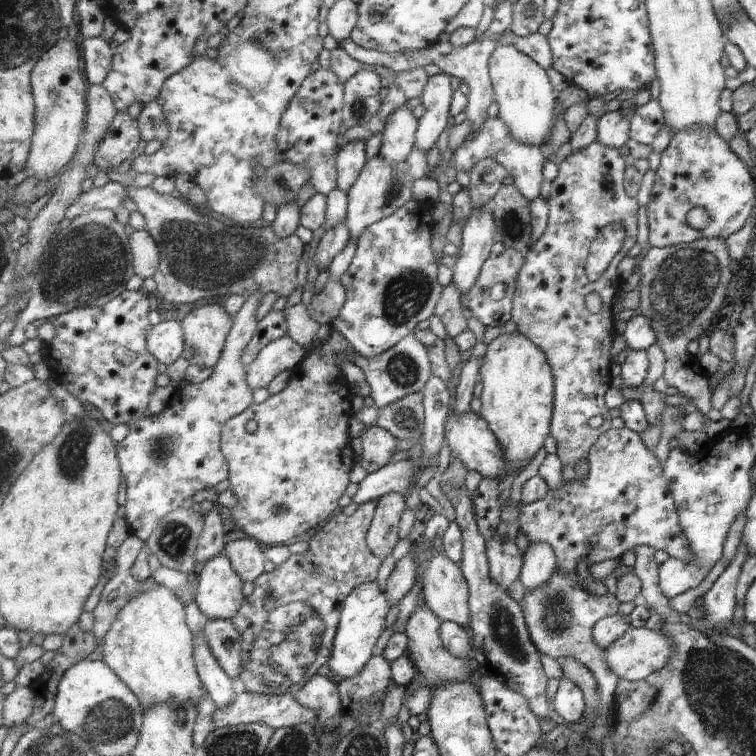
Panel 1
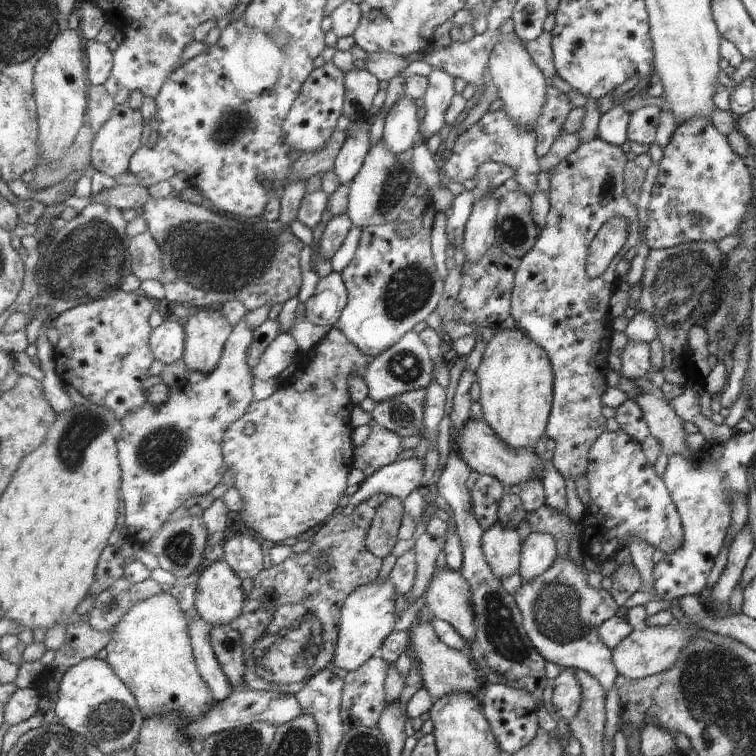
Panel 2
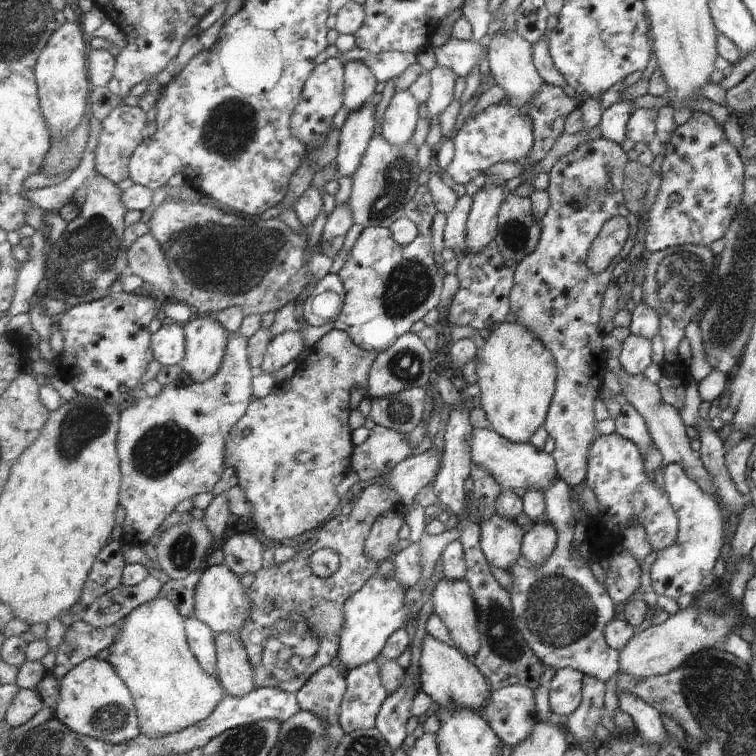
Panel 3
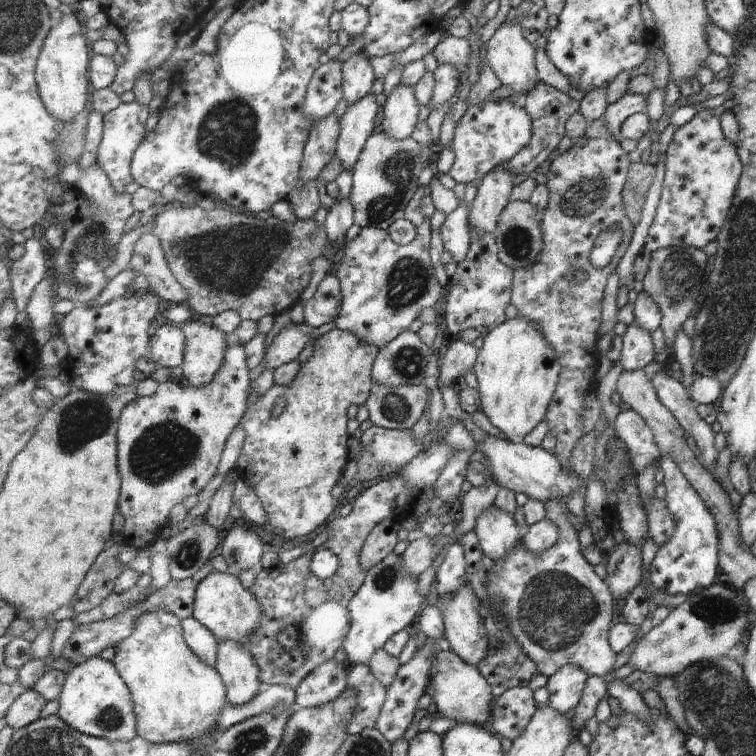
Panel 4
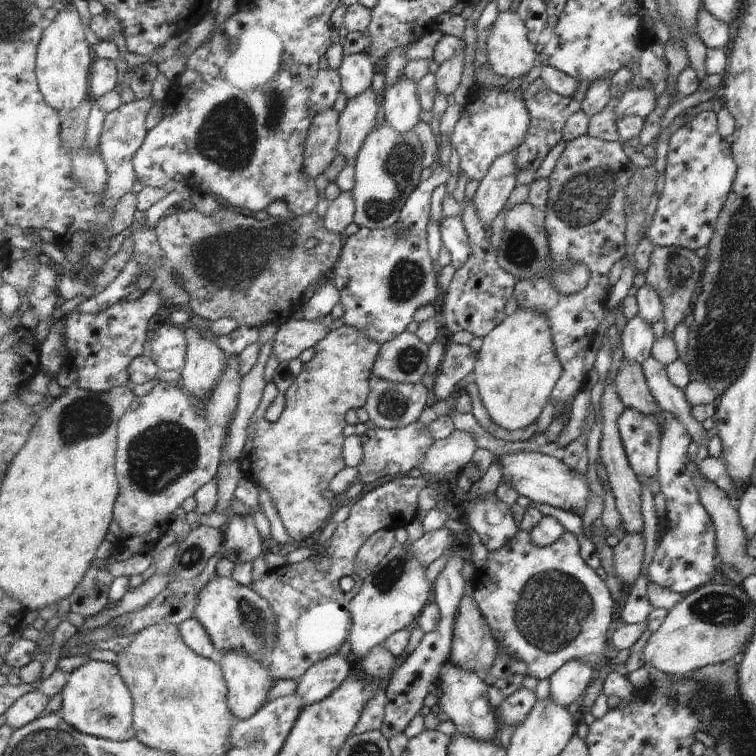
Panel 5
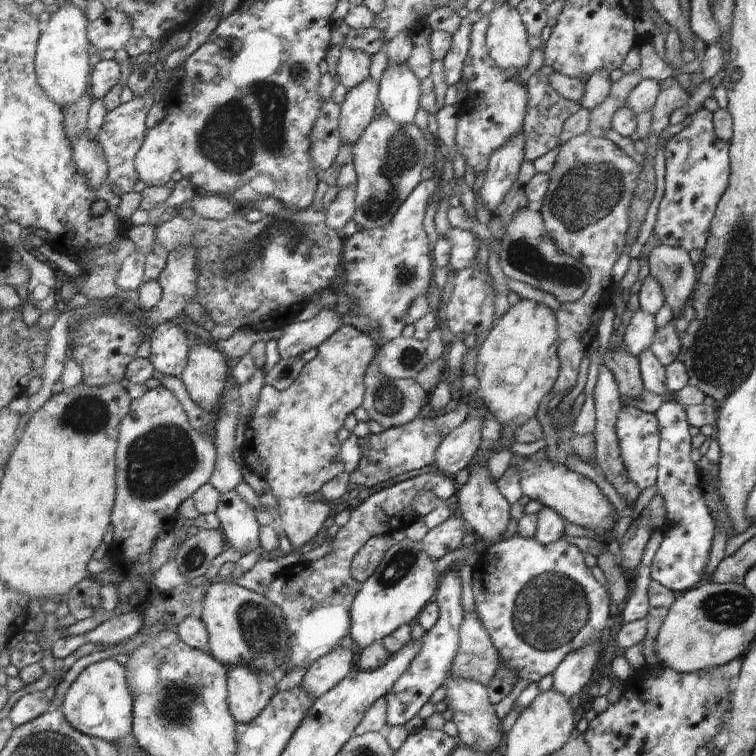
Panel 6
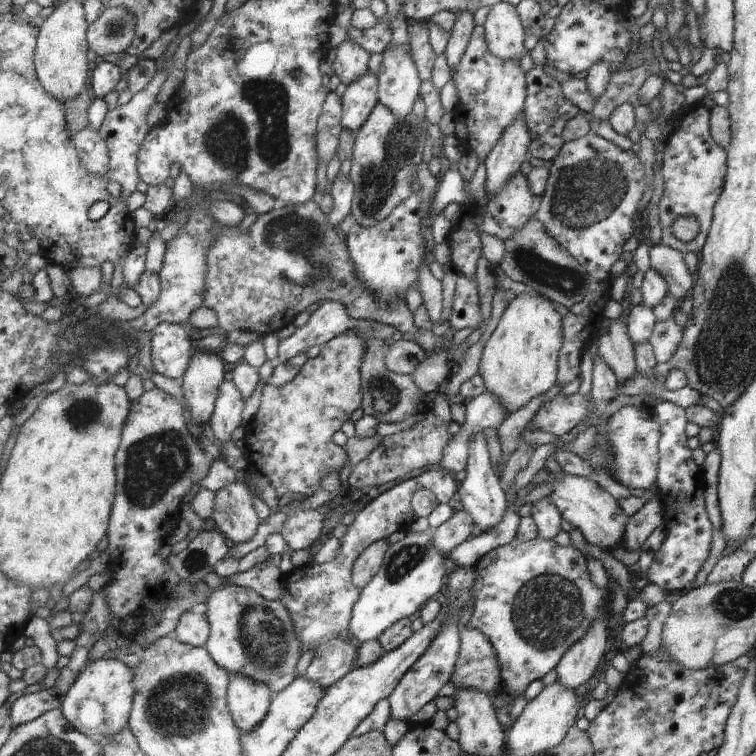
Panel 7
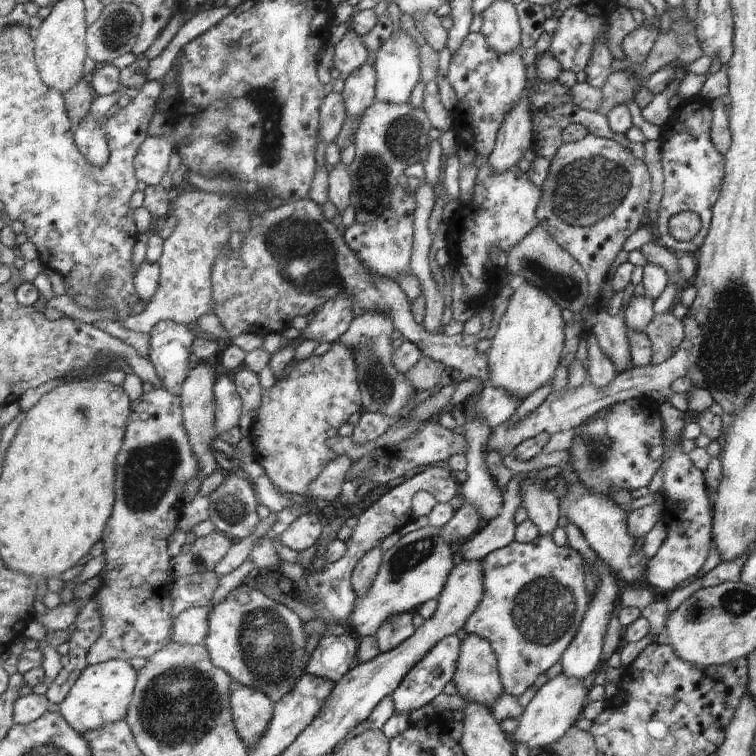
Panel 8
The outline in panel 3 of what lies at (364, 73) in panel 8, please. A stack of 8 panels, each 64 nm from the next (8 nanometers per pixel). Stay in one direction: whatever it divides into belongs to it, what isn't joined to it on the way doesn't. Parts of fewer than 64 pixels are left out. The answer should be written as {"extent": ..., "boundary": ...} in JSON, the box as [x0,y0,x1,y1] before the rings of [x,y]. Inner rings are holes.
{"extent":[336,103,377,177],"boundary":[[[365,103],[364,107],[349,112],[340,128],[340,143],[336,162],[339,177],[353,177],[362,164],[370,140],[375,135],[377,121],[375,121],[376,104]]]}

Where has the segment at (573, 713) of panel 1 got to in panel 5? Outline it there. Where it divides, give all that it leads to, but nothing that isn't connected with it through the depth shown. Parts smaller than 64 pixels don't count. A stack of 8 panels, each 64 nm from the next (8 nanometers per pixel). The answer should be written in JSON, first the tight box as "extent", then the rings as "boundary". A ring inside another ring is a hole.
{"extent":[550,659,595,706],"boundary":[[[573,659],[560,666],[550,676],[550,692],[561,706],[571,706],[595,678],[595,670],[589,661]]]}

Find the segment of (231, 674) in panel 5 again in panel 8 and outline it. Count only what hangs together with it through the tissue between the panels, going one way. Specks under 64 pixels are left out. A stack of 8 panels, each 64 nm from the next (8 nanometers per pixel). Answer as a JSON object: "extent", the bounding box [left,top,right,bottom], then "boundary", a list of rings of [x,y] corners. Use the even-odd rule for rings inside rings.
{"extent":[231,682,275,749],"boundary":[[[237,682],[231,685],[231,690],[236,729],[247,748],[251,749],[267,730],[275,703],[263,691]]]}

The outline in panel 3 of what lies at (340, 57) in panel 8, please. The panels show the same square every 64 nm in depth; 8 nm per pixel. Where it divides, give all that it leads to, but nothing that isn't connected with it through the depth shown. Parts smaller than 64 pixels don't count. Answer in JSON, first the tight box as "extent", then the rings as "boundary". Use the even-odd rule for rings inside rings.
{"extent":[344,60,377,112],"boundary":[[[361,60],[349,61],[344,66],[344,107],[348,112],[364,107],[365,103],[370,103],[375,86],[377,86],[376,76]]]}

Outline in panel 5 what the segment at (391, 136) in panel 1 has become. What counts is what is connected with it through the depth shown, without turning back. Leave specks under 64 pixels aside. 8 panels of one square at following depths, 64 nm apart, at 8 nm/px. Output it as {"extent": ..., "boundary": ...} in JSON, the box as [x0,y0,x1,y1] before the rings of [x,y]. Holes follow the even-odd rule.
{"extent":[381,72,423,134],"boundary":[[[405,72],[391,84],[384,84],[381,91],[385,123],[389,123],[399,134],[413,130],[423,110],[418,95],[418,83]]]}

